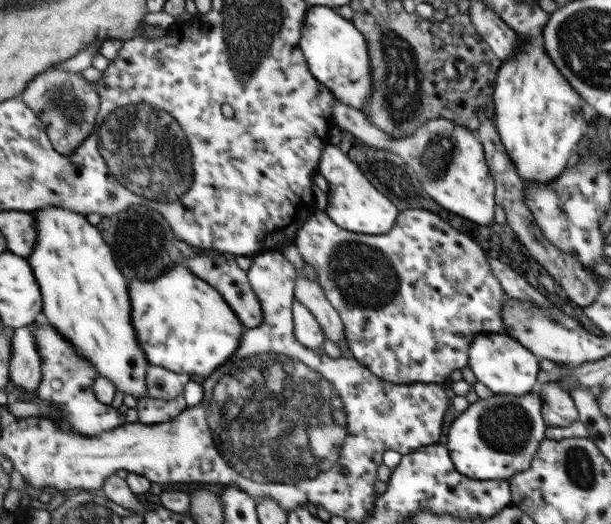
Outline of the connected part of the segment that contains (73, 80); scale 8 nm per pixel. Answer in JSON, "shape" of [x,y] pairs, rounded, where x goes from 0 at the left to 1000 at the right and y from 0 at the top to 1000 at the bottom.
{"shape":[[[88,122],[87,128],[79,130],[74,137],[57,147],[54,155],[49,155],[43,174],[34,177],[33,189],[49,208],[54,208],[75,239],[82,271],[93,290],[116,296],[152,250],[160,246],[164,231],[157,223],[164,219],[165,183],[159,176],[157,162],[144,158],[141,151],[134,151],[131,137],[108,139],[108,135],[98,135],[100,122]]]}

